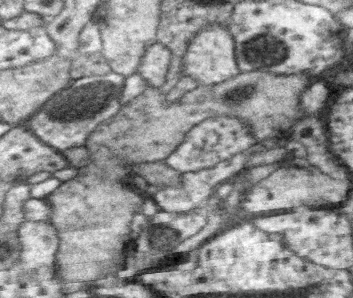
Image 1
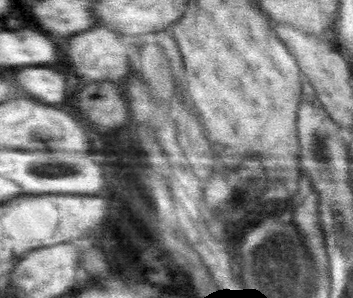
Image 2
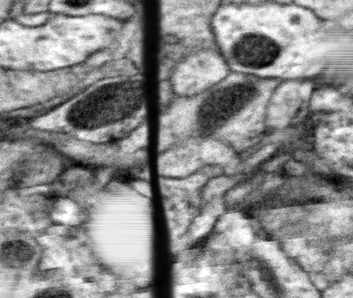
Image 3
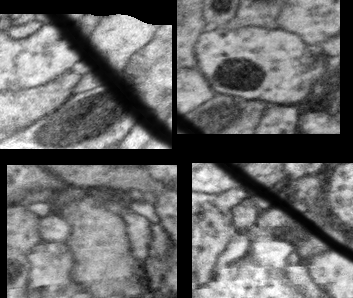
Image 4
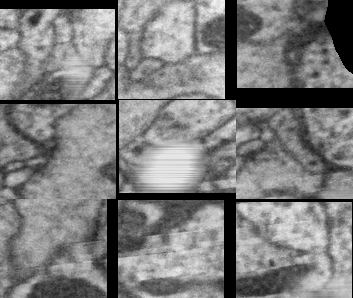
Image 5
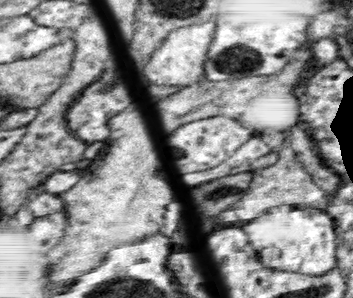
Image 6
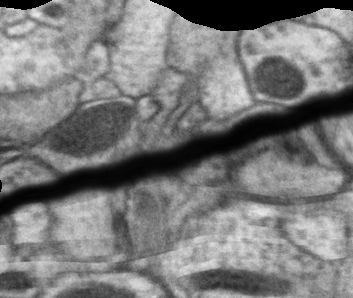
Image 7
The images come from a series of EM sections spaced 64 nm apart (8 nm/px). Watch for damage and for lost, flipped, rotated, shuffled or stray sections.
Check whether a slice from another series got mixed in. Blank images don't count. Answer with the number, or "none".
2

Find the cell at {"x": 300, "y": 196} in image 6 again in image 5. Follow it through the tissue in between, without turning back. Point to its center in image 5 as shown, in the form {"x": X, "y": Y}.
{"x": 271, "y": 172}

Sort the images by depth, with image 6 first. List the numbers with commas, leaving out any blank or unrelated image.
6, 5, 1, 7, 4, 3

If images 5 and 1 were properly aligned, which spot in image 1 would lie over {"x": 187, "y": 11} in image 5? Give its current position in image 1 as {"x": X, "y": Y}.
{"x": 225, "y": 28}

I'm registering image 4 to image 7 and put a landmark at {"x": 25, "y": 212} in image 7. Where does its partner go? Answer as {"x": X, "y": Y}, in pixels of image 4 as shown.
{"x": 42, "y": 253}

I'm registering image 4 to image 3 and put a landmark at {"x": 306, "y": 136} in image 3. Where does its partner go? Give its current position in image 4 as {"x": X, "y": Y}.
{"x": 322, "y": 185}

